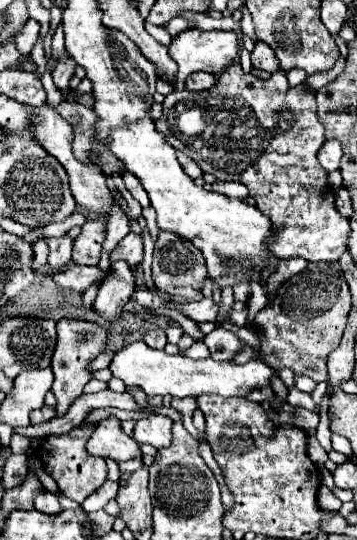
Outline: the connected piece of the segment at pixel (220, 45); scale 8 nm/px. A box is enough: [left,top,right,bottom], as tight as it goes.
[168,29,240,79]

